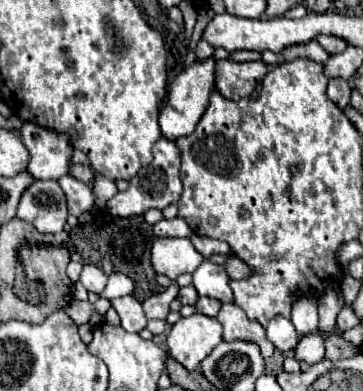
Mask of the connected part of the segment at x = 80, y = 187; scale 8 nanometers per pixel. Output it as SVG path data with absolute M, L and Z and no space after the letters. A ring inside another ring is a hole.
M62 176L58 180L60 188L66 194L66 202L68 202L68 212L72 216L80 216L82 212L92 212L96 206L96 198L92 194L92 190L88 188L88 184L72 178L72 176Z

